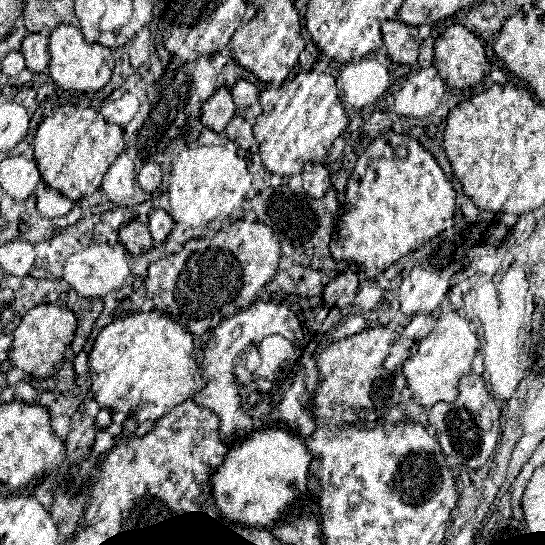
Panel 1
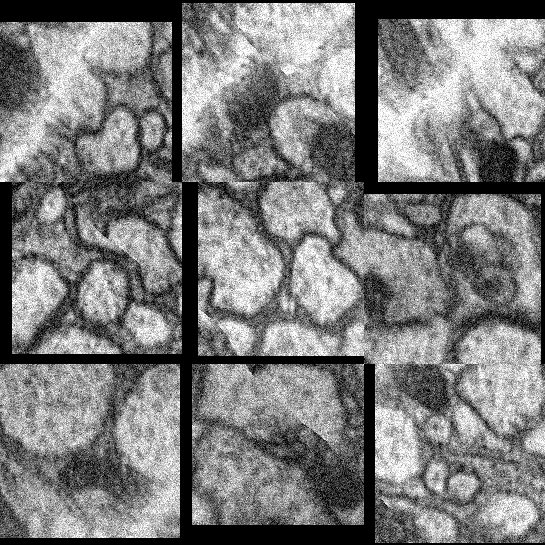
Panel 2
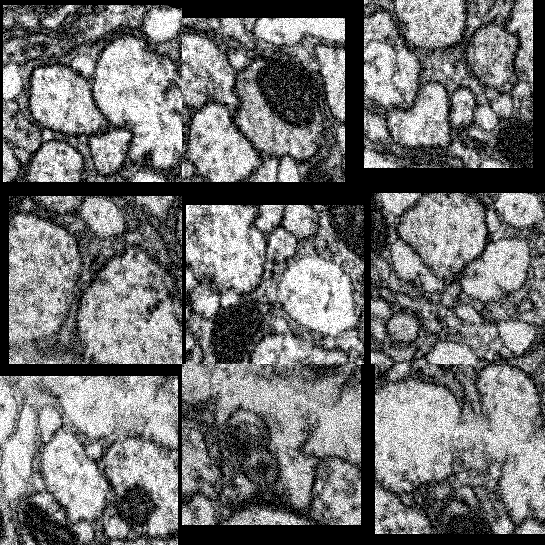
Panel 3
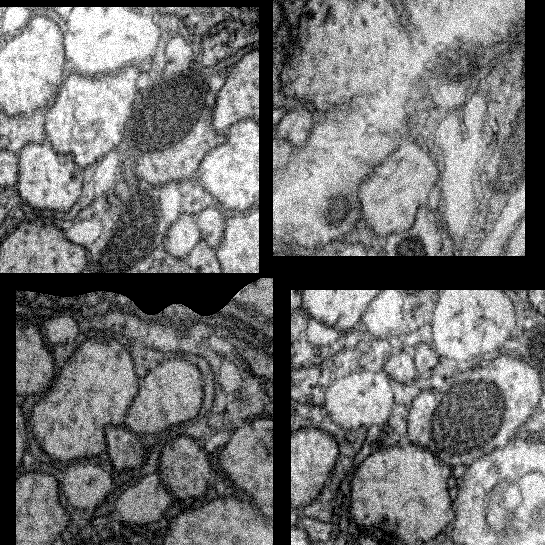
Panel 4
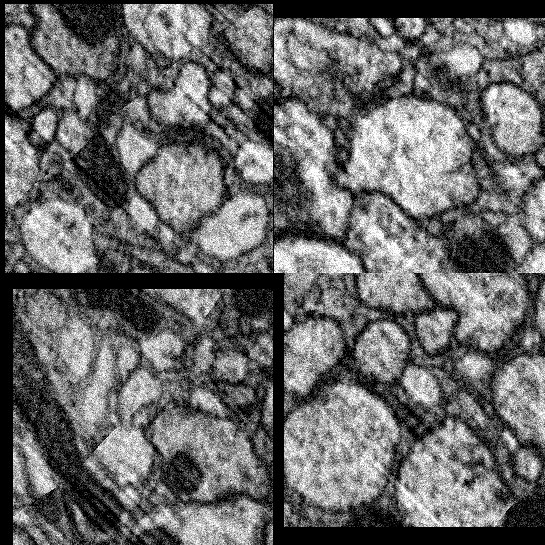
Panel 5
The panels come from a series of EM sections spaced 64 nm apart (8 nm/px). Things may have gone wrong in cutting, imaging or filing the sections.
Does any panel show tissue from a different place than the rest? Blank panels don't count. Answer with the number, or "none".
none

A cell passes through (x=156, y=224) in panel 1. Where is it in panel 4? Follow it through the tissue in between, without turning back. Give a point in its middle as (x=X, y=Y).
(x=425, y=356)

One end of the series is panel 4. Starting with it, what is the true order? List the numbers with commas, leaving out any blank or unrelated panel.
4, 1, 2, 3, 5

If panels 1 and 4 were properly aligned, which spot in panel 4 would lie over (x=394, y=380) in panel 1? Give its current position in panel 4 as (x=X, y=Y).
(x=350, y=203)

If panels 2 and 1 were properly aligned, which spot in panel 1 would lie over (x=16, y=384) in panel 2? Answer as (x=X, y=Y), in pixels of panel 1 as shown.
(x=544, y=132)

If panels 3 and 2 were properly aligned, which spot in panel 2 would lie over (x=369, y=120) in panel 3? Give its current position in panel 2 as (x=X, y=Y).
(x=57, y=142)

